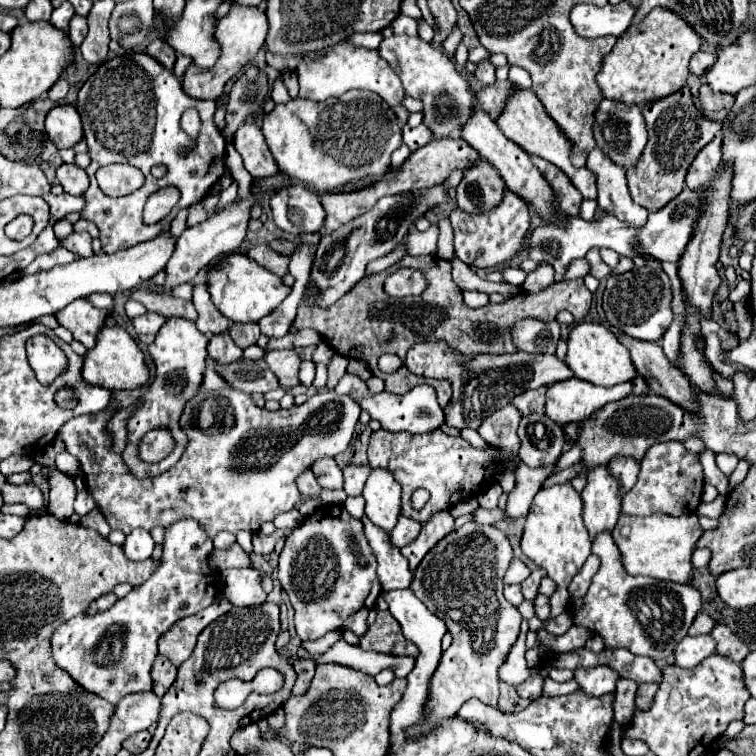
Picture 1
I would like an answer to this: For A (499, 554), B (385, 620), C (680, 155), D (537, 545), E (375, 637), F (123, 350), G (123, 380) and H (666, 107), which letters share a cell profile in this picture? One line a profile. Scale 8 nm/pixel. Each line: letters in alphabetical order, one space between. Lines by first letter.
A
B E
C H
D
F G

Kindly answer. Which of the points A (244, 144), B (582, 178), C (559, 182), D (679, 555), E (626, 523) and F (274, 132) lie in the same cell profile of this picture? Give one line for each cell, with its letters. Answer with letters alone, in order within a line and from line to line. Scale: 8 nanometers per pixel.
A
B
C
D E
F

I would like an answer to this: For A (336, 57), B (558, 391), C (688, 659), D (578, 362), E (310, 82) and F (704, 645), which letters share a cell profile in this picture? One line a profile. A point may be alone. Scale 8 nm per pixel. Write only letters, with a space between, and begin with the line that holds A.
A E
B
C F
D

